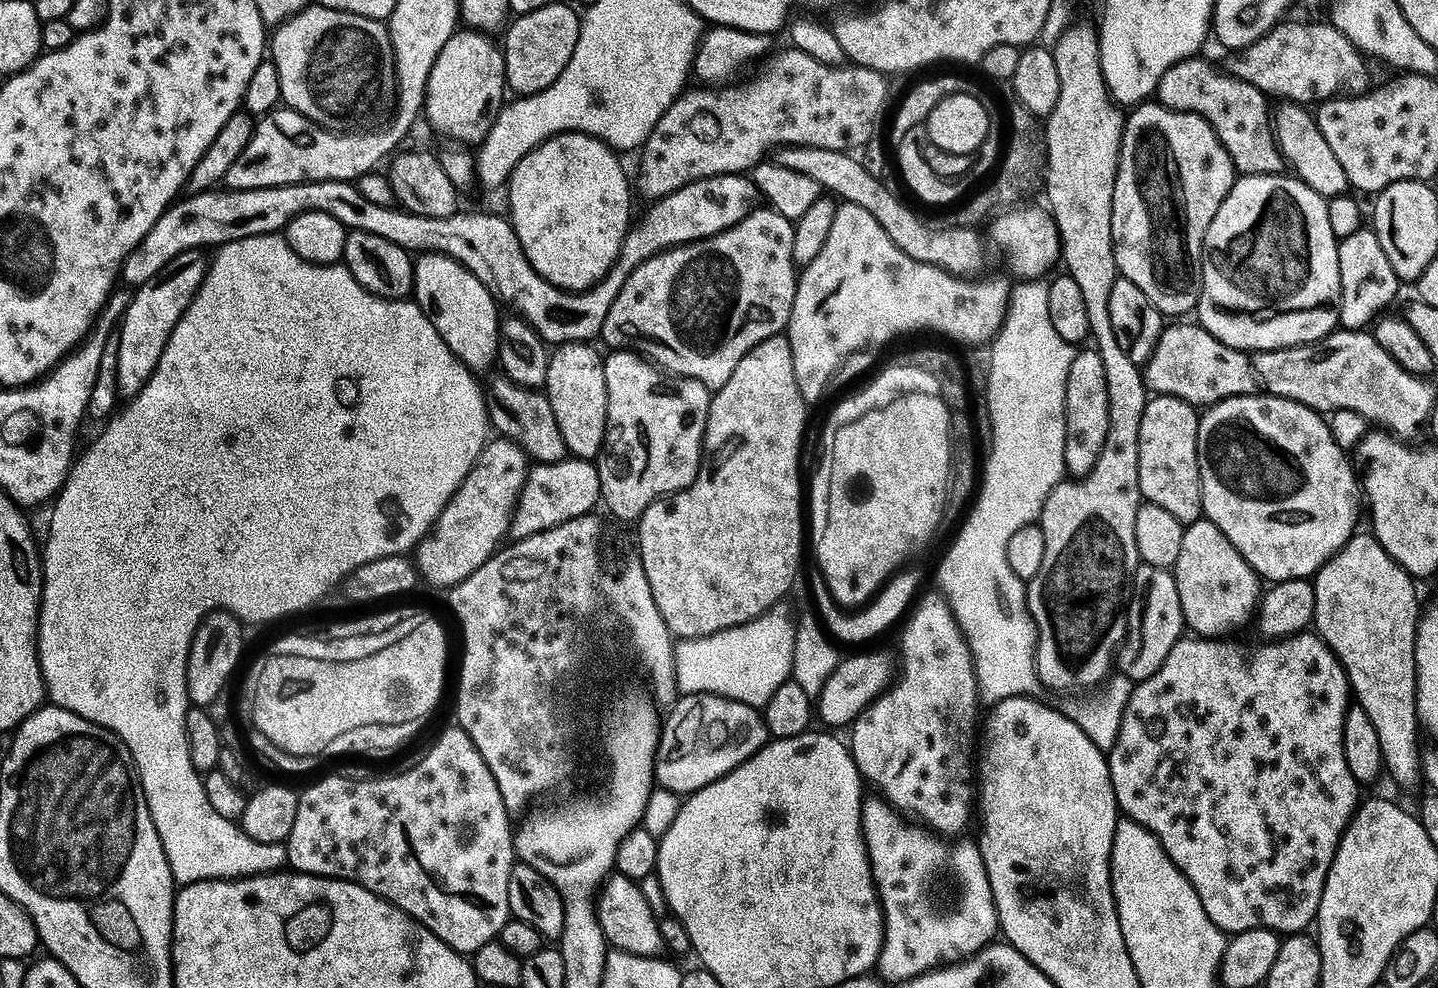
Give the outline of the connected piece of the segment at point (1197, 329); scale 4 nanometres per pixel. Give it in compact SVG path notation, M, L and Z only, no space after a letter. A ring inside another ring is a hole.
M1172 322L1165 327L1142 377L1149 393L1173 396L1193 406L1211 406L1230 396L1246 396L1258 388L1249 353L1226 346L1199 323Z

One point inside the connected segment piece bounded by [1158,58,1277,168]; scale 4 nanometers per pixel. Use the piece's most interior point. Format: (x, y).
(1238, 111)

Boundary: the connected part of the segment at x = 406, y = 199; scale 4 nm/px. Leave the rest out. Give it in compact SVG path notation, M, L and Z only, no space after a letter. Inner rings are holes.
M456 152L441 162L432 154L406 154L393 159L392 172L389 180L392 183L395 197L401 205L412 208L413 213L431 218L450 218L460 210L458 192L453 184L468 184L474 180L474 160L462 153ZM416 202L419 204L412 206ZM408 204L408 205L406 205Z

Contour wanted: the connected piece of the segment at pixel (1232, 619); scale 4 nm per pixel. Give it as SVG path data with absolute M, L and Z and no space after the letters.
M1206 518L1187 525L1182 542L1182 554L1176 563L1174 575L1178 584L1178 593L1181 594L1181 606L1187 631L1201 636L1204 640L1220 640L1223 636L1246 627L1260 604L1261 577L1249 566L1248 559L1234 547L1230 538L1222 534L1222 530L1218 530L1218 526L1214 526Z

